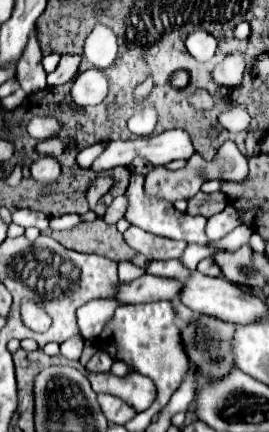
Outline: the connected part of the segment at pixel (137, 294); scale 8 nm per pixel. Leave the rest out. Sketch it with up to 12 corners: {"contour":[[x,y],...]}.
{"contour":[[144,274],[120,284],[124,304],[178,300],[182,282]]}

